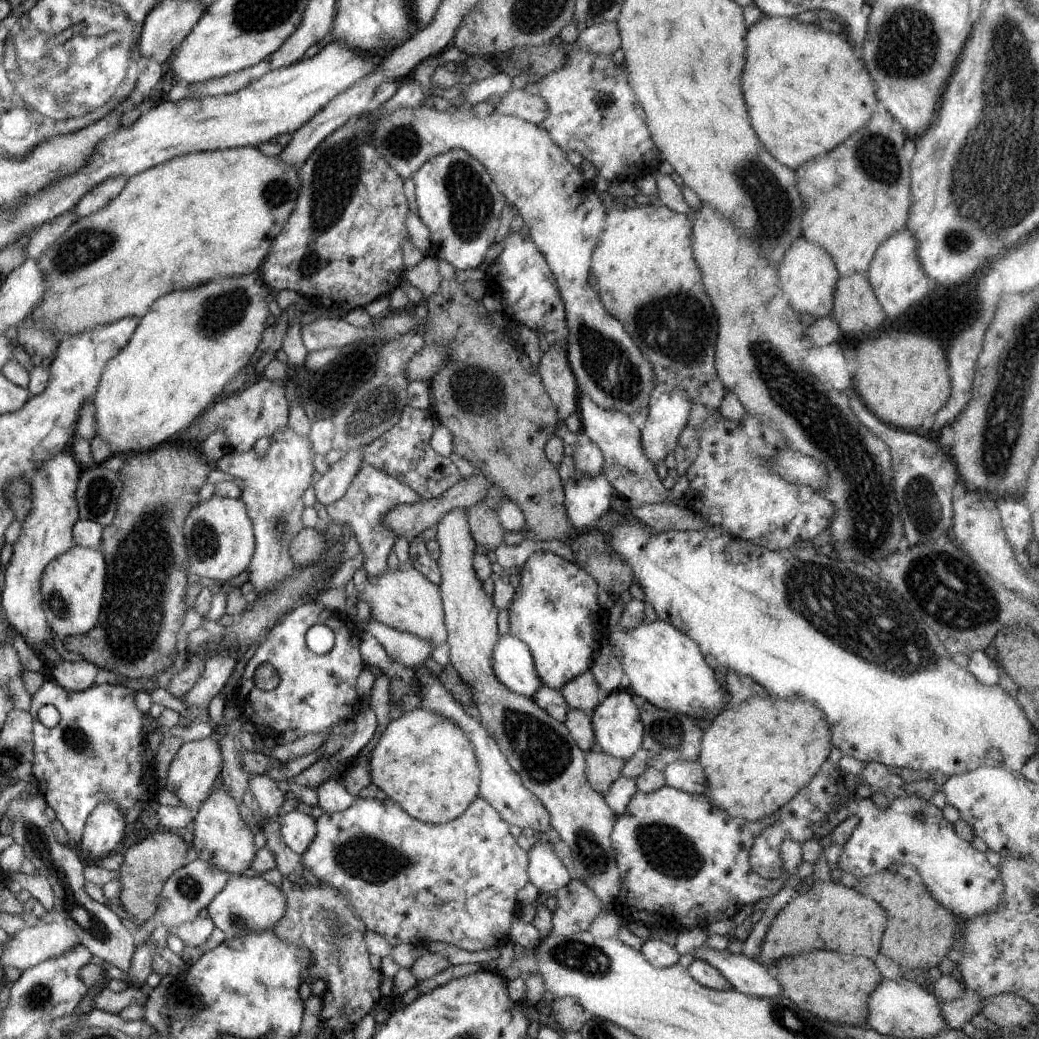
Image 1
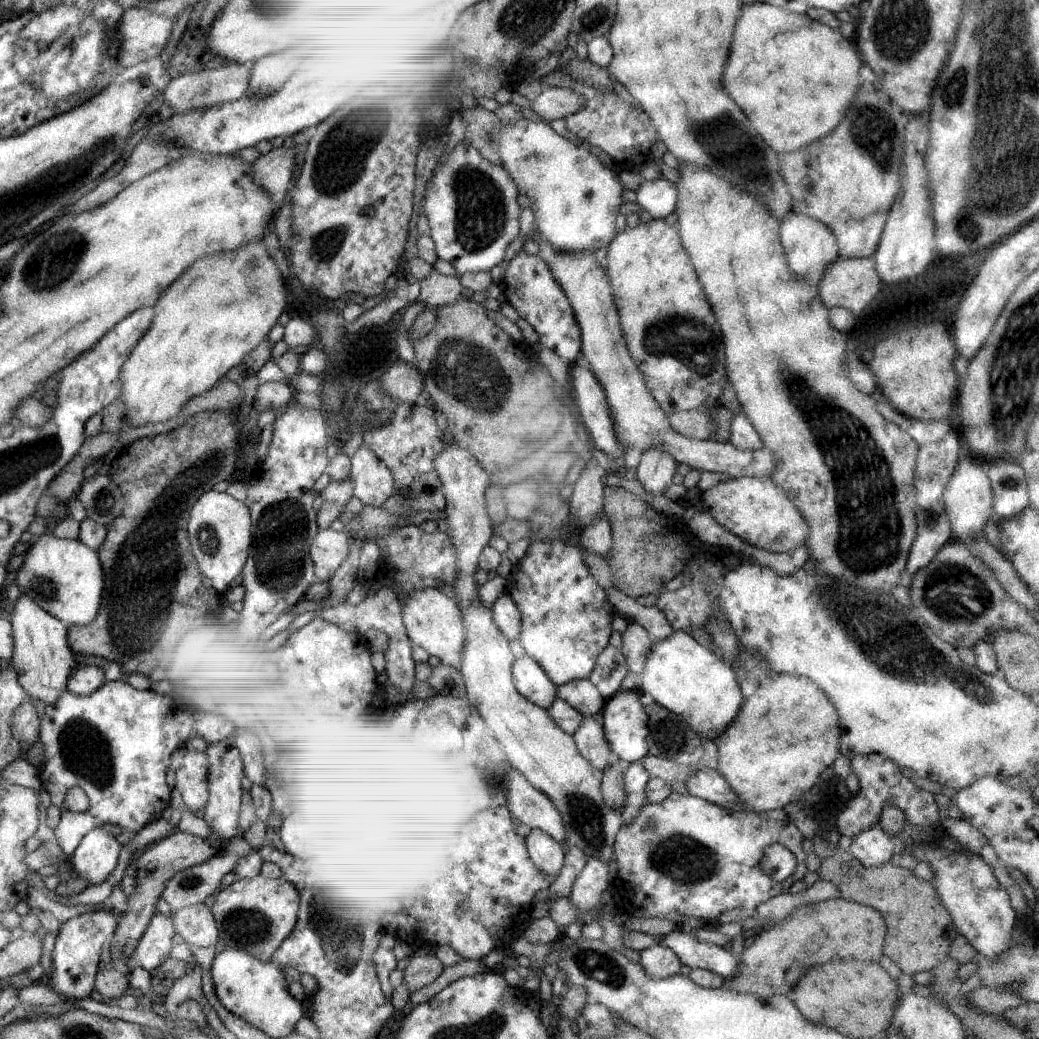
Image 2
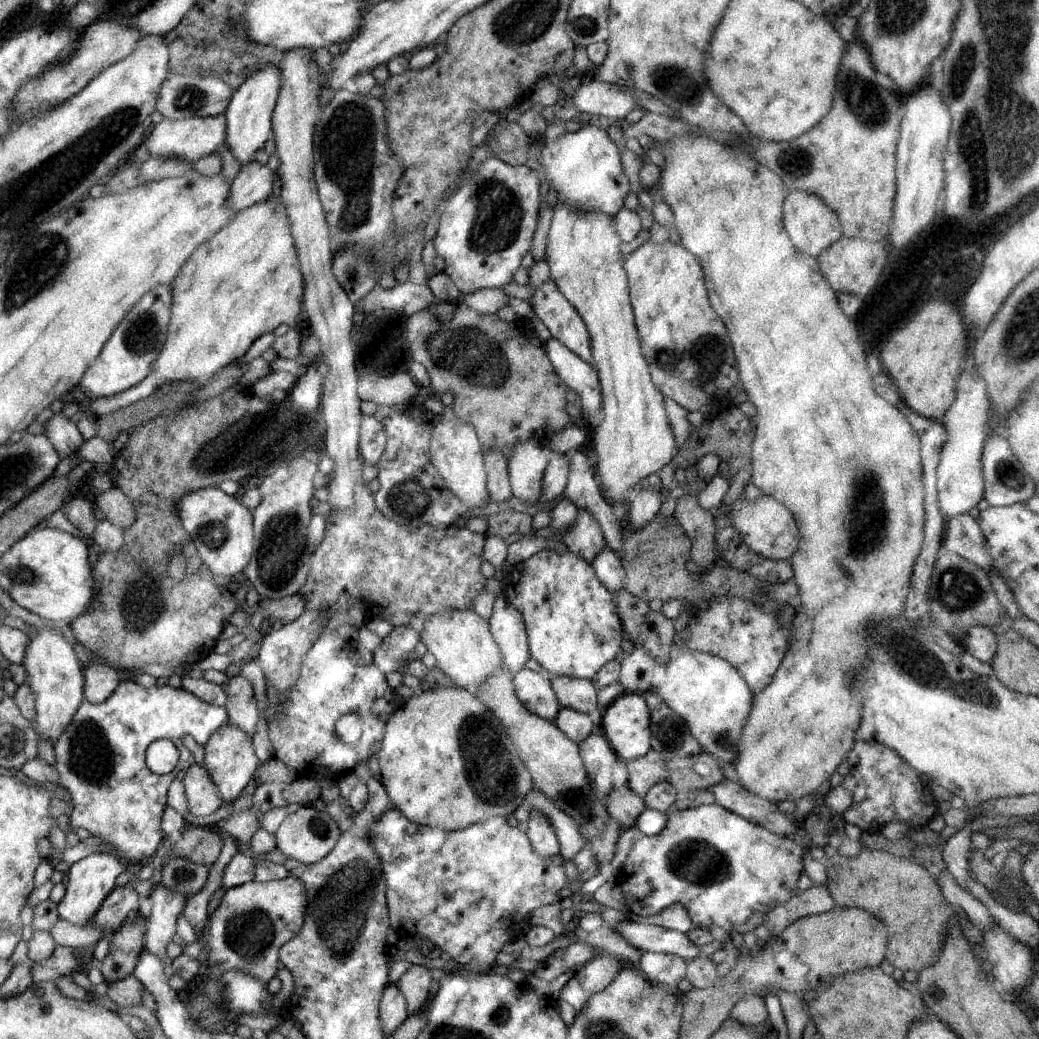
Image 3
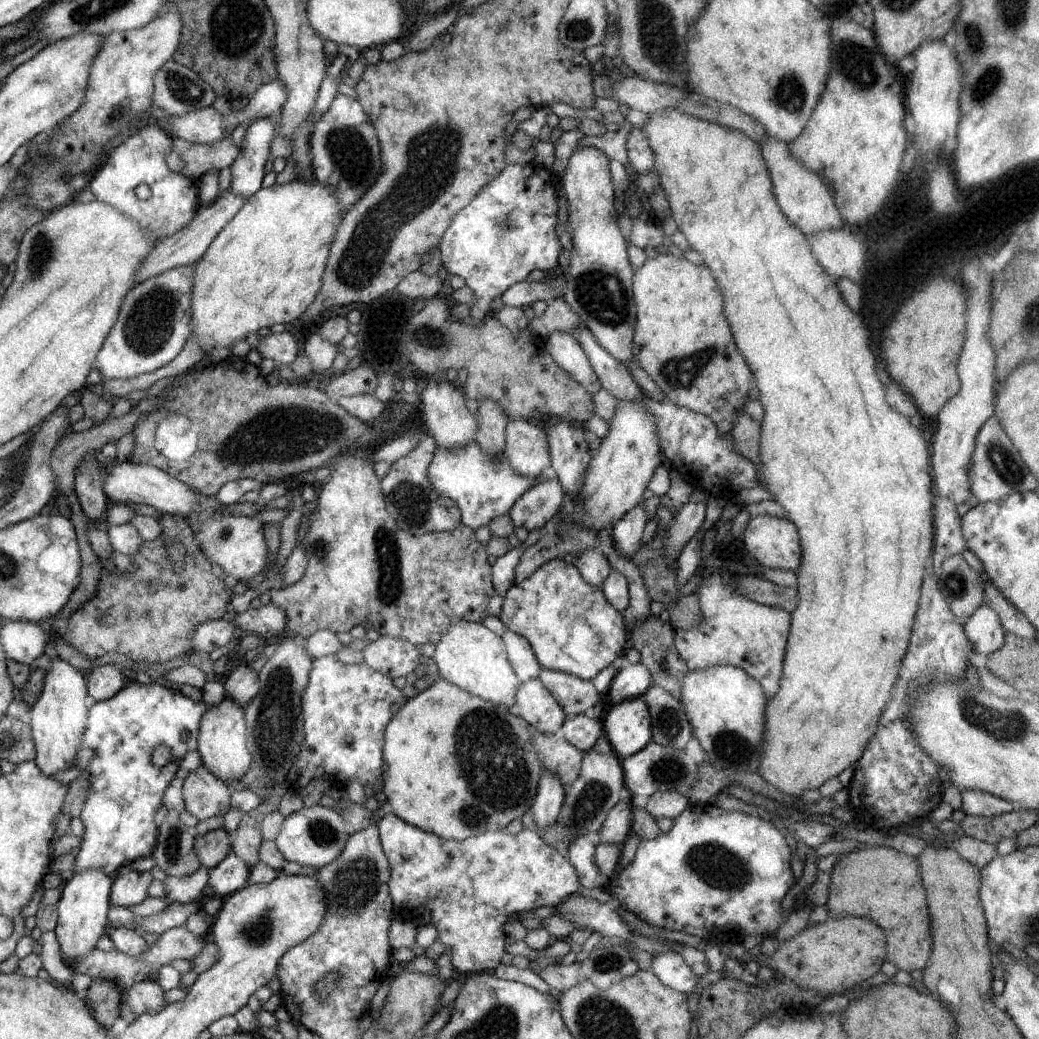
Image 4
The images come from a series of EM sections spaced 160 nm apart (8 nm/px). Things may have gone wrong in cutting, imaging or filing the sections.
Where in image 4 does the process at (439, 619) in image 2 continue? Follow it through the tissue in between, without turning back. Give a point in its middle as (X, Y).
(473, 658)

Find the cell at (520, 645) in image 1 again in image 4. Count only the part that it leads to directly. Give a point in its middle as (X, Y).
(534, 704)

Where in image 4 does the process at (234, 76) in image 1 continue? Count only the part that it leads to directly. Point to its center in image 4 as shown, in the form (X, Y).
(178, 90)

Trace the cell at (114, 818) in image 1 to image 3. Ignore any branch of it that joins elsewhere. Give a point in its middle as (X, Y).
(89, 881)

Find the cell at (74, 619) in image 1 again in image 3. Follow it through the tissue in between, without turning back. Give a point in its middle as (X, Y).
(48, 573)

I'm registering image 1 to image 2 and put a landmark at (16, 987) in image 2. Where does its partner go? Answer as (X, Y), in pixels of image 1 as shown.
(16, 987)

